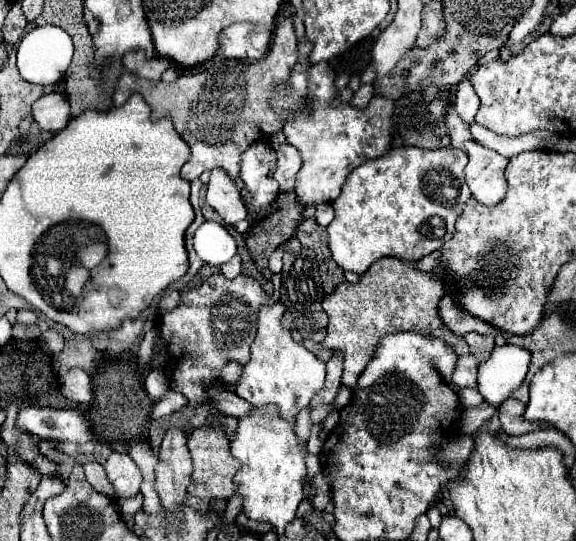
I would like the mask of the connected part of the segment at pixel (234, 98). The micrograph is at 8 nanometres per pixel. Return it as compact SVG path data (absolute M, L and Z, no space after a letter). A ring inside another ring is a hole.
M288 17L278 23L270 51L256 63L220 57L220 61L208 61L208 65L196 73L182 73L174 83L142 81L140 77L134 77L134 73L124 71L118 77L112 101L114 105L122 105L130 97L130 93L136 91L142 93L144 101L152 107L154 119L166 115L172 117L178 135L190 147L190 159L180 171L186 181L192 181L214 167L220 167L232 179L238 179L240 155L246 151L246 147L262 139L262 131L270 131L272 135L282 127L282 121L276 119L278 115L270 109L268 101L272 89L290 77L296 61L296 33L294 23Z

